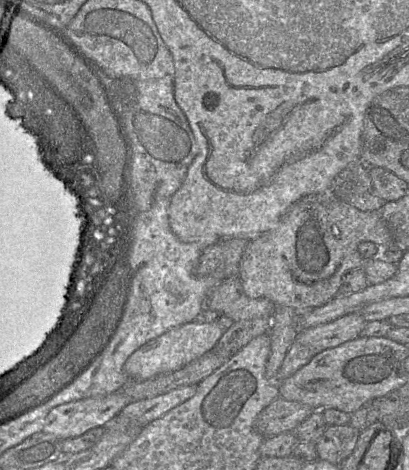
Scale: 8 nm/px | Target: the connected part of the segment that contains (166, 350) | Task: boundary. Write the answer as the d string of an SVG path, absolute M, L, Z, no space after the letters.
M201 320L182 324L138 348L127 359L124 370L130 380L147 380L161 374L180 370L188 363L211 351L225 330L217 324Z

